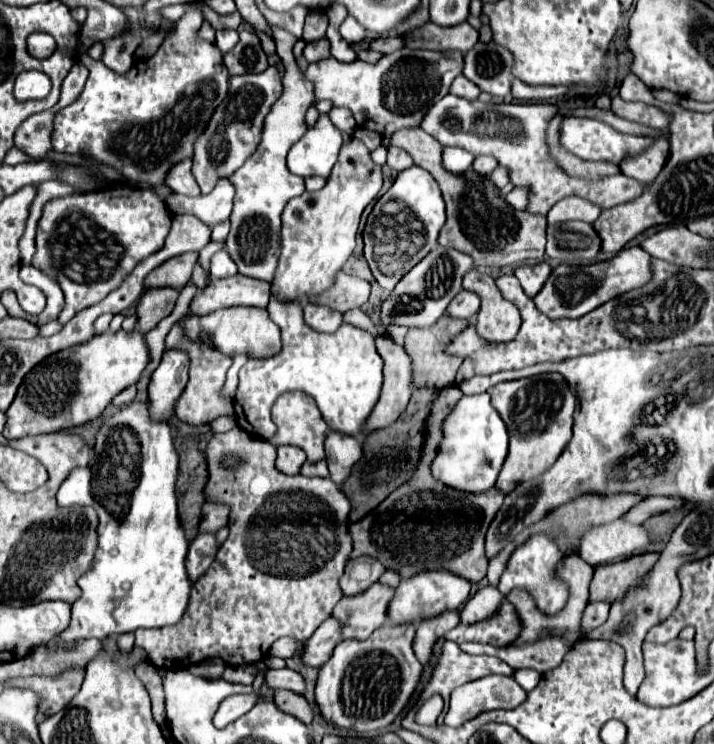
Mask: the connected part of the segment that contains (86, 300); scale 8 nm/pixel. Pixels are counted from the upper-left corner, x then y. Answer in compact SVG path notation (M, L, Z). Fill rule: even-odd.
M133 186L101 188L97 192L67 196L49 202L43 208L43 216L37 228L37 252L33 256L33 266L55 280L65 294L65 308L59 314L59 322L67 324L81 308L101 302L109 292L117 290L121 282L133 272L133 268L163 248L163 242L171 228L171 214L165 202L151 190L141 190Z

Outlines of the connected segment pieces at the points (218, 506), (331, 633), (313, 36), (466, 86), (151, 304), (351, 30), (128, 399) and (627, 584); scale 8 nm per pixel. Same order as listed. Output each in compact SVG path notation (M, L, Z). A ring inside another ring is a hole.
M205 502L203 512L201 512L201 530L207 532L217 532L229 522L229 508L221 502Z
M329 616L317 630L315 634L311 636L311 642L307 640L303 644L303 662L309 664L309 666L323 666L331 654L333 654L333 648L341 642L341 622L333 616Z
M309 14L305 20L305 30L303 30L303 40L311 42L311 40L319 40L325 36L327 30L327 16L321 14Z
M457 76L453 80L453 84L451 84L451 94L467 98L467 100L477 100L479 94L481 94L481 90L473 82L469 82L465 76Z
M149 288L141 296L137 304L137 316L139 316L139 330L149 332L153 330L165 316L169 316L175 308L175 302L179 298L177 288Z
M347 16L345 18L345 22L341 24L341 28L339 28L339 34L349 42L349 44L367 44L369 42L369 36L367 36L367 32L351 18L351 16Z
M131 385L121 393L119 393L115 398L112 400L112 404L116 407L121 407L127 404L130 404L136 397L137 388L136 385Z
M643 554L617 564L597 566L589 588L589 600L605 600L605 602L619 600L633 584L641 580L645 572L649 572L649 568L653 568L657 556L659 554Z

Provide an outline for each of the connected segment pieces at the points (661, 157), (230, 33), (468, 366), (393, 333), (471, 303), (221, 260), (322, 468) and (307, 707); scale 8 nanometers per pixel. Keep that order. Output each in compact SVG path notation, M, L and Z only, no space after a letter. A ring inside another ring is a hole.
M657 140L657 144L649 152L645 152L645 156L635 156L633 160L627 160L621 166L621 172L629 178L635 178L643 186L649 186L665 166L667 154L669 148L665 148L665 140Z
M219 30L217 32L217 40L215 40L215 46L227 54L235 44L239 42L239 34L235 30Z
M465 358L465 362L461 364L459 372L457 372L457 382L463 382L463 380L469 380L475 376L475 362L471 358Z
M391 324L391 326L387 326L385 336L387 336L387 338L391 338L393 342L397 342L397 344L403 344L407 330L409 330L407 326L397 326L397 324Z
M461 290L449 304L447 312L453 318L473 318L481 306L481 296L469 290Z
M217 252L217 254L211 258L211 278L217 280L217 278L233 276L233 274L237 274L235 262L229 258L227 252Z
M321 460L317 464L303 464L301 472L305 476L329 476L329 470L327 470L327 462Z
M277 690L277 692L275 692L275 700L277 700L277 706L279 706L283 712L293 714L295 718L299 718L299 720L305 722L305 724L311 724L311 722L313 722L315 712L313 712L311 704L309 704L301 694Z

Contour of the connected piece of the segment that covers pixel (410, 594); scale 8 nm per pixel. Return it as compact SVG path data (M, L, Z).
M449 570L419 572L415 576L399 582L393 600L389 602L389 620L391 620L391 624L419 622L423 618L431 618L433 614L441 614L445 610L455 610L465 604L465 600L469 598L469 590L471 590L471 582Z

